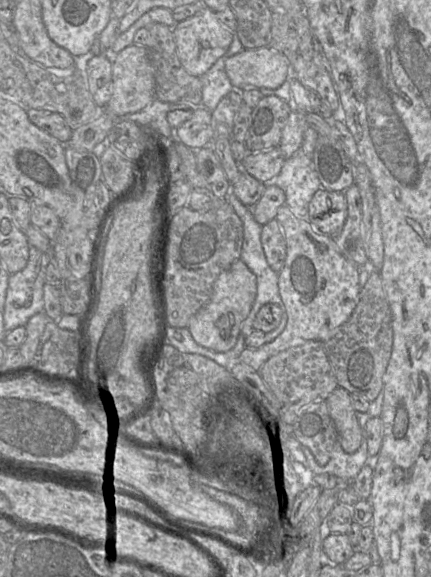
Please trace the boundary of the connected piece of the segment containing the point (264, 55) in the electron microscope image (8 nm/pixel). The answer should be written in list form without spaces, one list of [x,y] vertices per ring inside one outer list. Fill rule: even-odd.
[[[269,46],[241,50],[227,58],[225,69],[236,90],[277,89],[291,77],[288,58]]]

